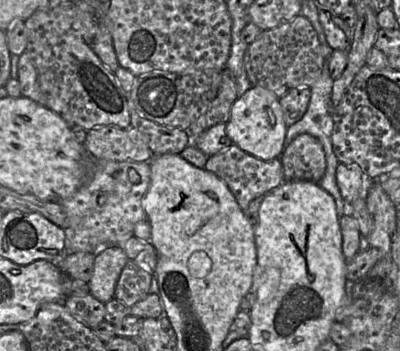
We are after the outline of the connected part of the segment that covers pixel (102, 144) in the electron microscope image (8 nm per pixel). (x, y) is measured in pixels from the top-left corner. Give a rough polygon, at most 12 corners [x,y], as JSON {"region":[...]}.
{"region":[[132,126],[95,127],[83,145],[98,160],[154,157]]}

